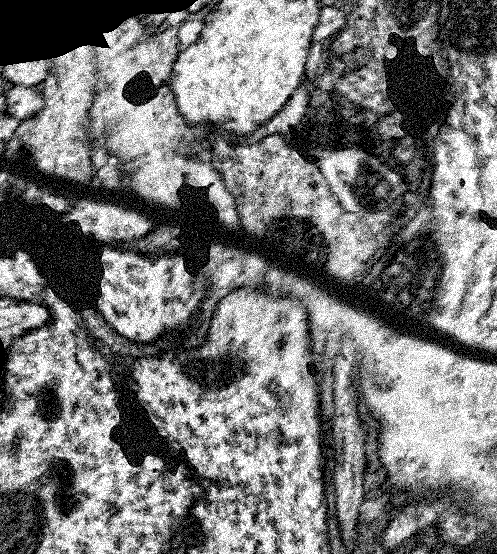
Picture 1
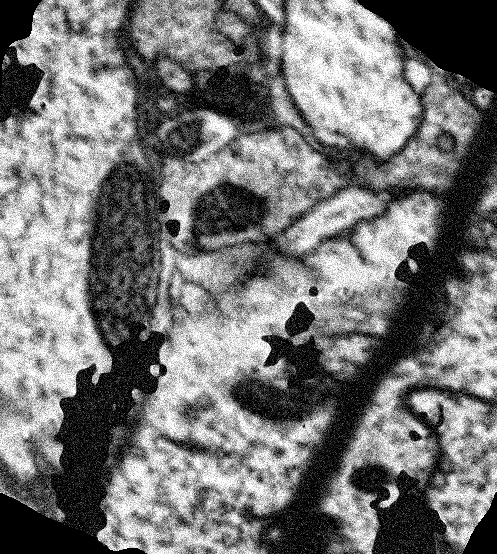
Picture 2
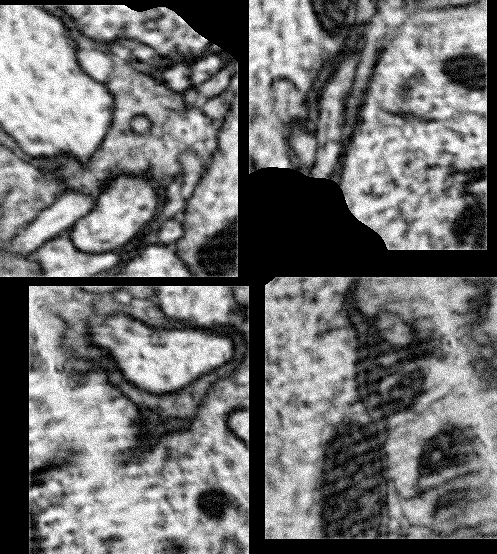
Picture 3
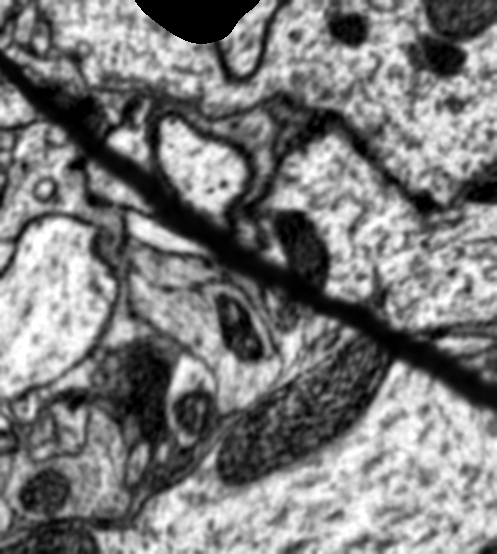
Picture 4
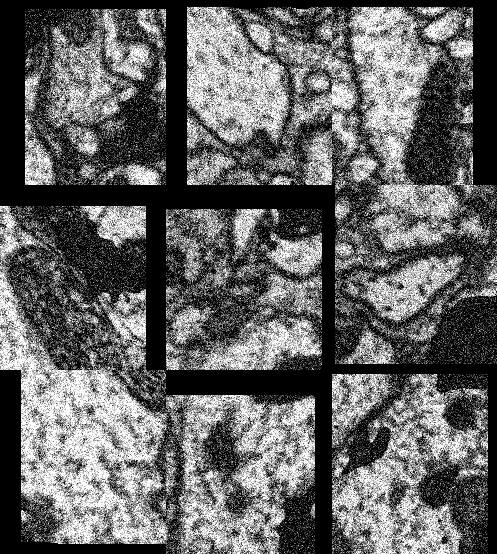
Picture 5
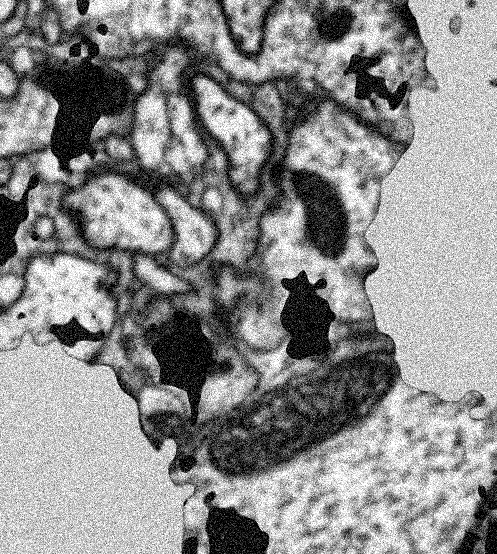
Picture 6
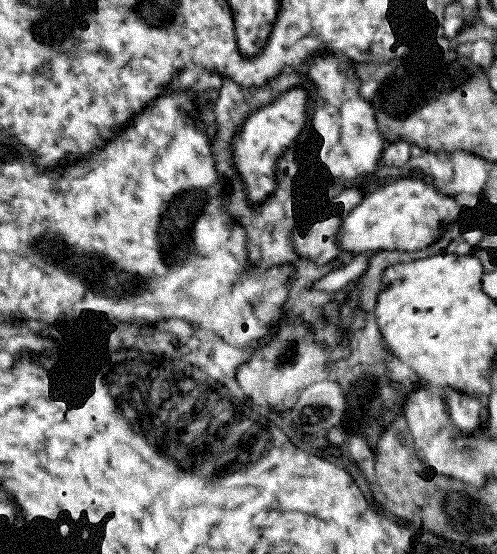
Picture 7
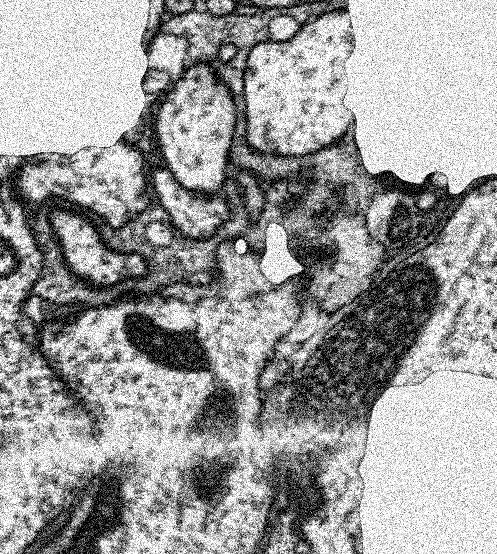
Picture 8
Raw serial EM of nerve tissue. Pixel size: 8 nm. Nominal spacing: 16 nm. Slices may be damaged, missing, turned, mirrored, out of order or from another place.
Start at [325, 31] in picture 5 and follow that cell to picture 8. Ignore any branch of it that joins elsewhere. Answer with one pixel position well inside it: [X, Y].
[219, 3]

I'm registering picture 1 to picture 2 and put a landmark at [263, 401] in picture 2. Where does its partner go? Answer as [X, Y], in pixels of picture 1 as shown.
[218, 373]

